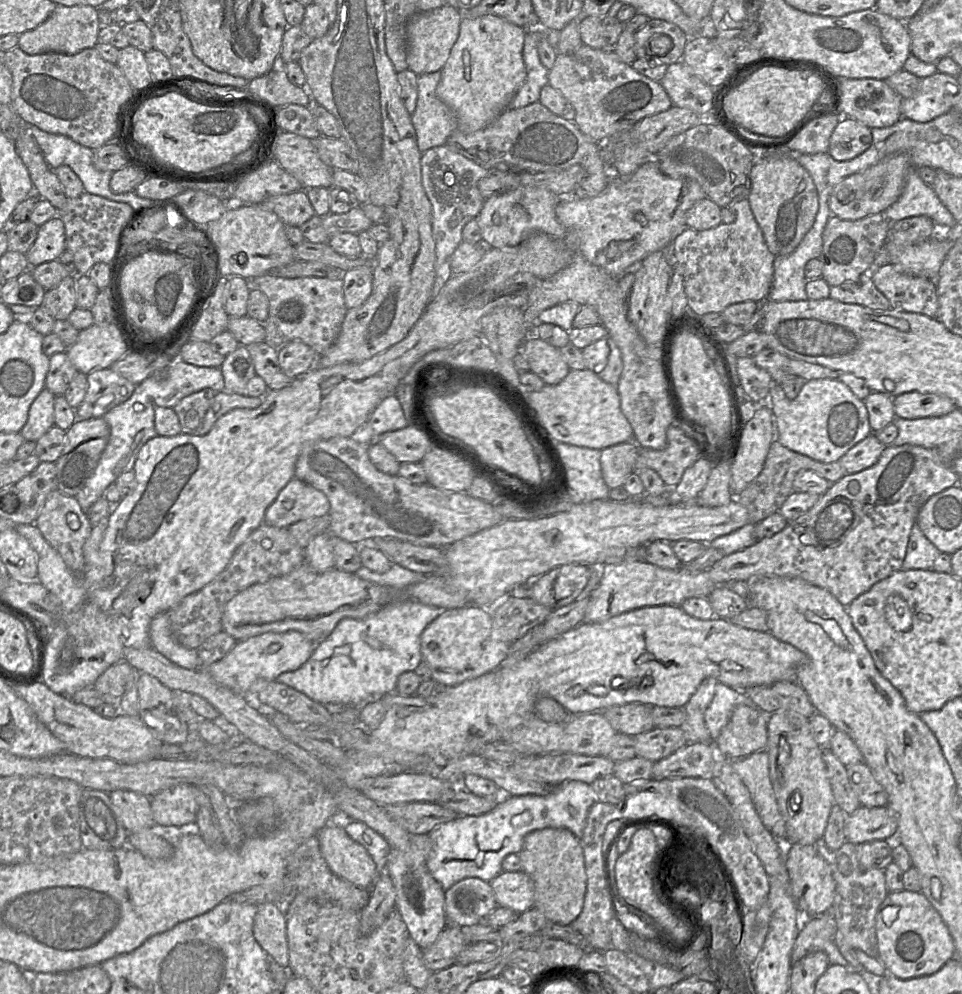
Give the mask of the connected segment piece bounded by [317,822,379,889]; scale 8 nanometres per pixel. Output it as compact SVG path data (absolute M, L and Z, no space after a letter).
M331 822L317 836L322 855L333 873L357 887L372 889L379 878L376 865L367 850L352 840L342 825Z

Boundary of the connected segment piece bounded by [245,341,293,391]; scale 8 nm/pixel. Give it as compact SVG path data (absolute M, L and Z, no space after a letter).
M265 341L245 346L250 353L256 375L263 378L269 391L289 386L293 378L287 376L279 367L278 351Z

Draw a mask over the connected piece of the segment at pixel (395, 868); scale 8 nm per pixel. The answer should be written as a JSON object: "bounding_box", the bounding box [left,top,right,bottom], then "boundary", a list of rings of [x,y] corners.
{"bounding_box":[387,834,448,950],"boundary":[[[412,834],[409,851],[402,853],[392,849],[387,862],[387,874],[396,892],[396,908],[407,925],[410,937],[423,950],[433,944],[448,923],[445,913],[445,891],[430,874],[427,859],[432,843],[428,834]]]}

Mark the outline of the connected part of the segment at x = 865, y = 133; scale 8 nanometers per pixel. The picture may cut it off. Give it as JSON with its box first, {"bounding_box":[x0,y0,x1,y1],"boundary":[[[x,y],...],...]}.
{"bounding_box":[828,117,872,161],"boundary":[[[842,117],[830,137],[828,153],[837,161],[859,156],[872,144],[871,129],[855,119]]]}

